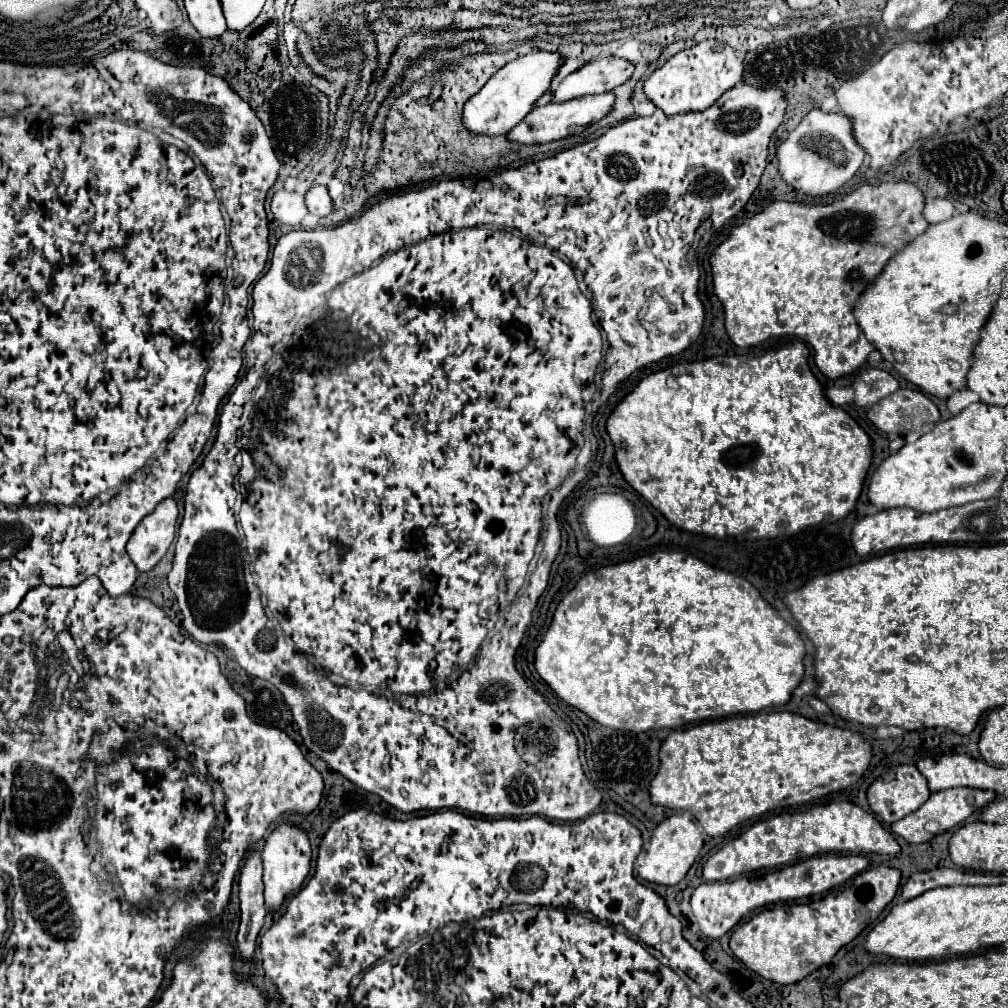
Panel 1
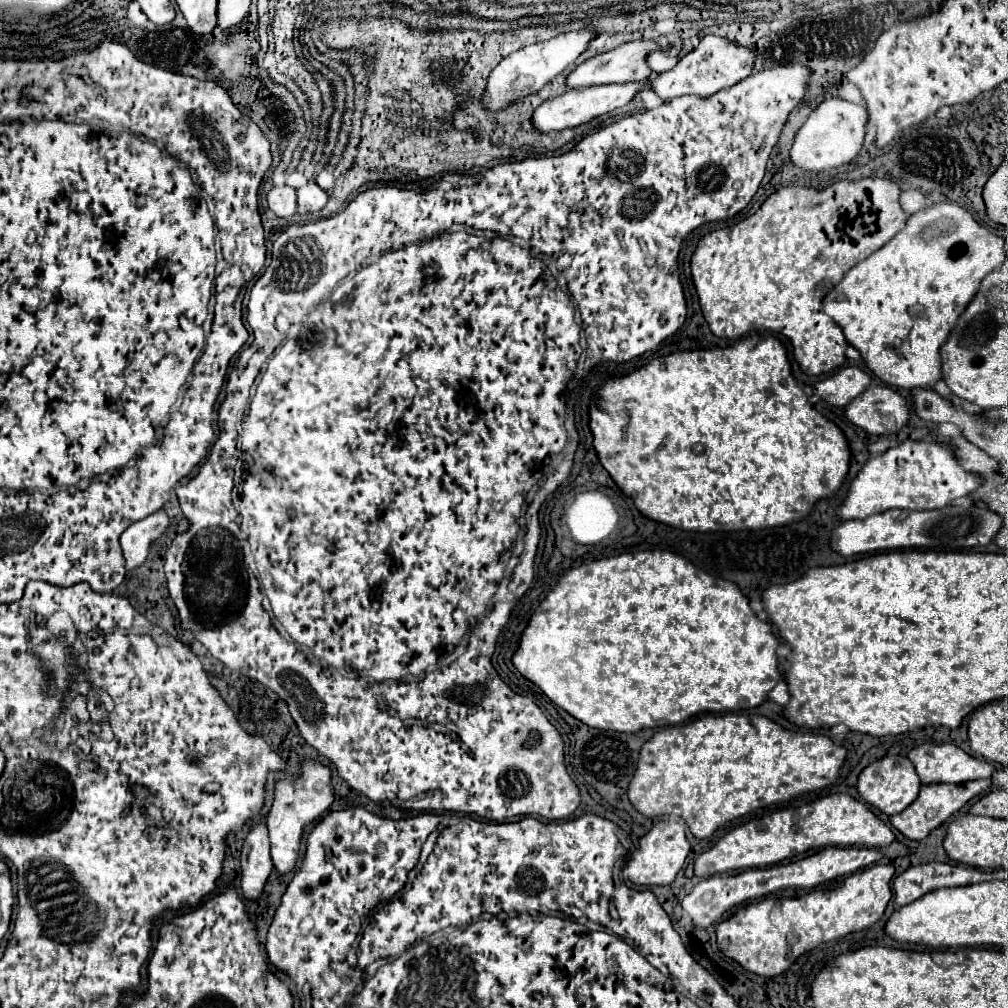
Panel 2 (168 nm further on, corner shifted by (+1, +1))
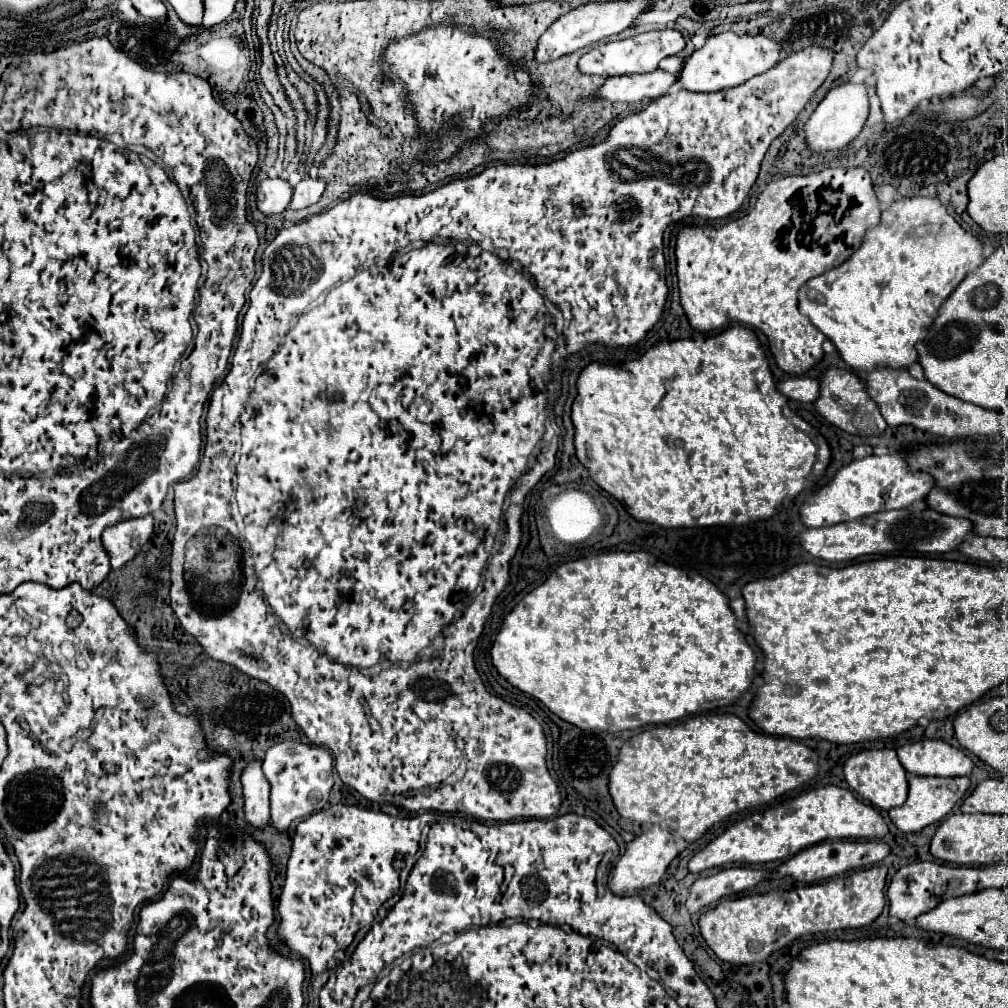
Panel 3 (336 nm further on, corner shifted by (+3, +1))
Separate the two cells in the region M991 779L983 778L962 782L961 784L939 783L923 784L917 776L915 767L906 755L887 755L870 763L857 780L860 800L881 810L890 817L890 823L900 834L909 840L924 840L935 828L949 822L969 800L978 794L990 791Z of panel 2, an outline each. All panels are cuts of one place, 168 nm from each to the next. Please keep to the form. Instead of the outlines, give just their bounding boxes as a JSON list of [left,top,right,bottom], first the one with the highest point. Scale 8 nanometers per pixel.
[[857,755,920,817],[890,778,991,841]]

